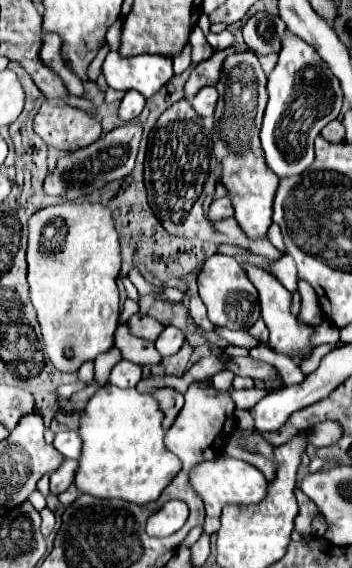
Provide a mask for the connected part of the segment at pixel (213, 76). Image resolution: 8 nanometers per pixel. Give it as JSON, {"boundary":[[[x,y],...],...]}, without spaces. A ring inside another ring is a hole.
{"boundary":[[[228,47],[228,49],[222,49],[222,51],[216,51],[208,61],[202,61],[194,67],[184,91],[186,91],[186,99],[190,101],[202,87],[206,85],[216,85],[216,81],[220,81],[220,69],[224,67],[224,57],[236,53],[234,47]]]}

